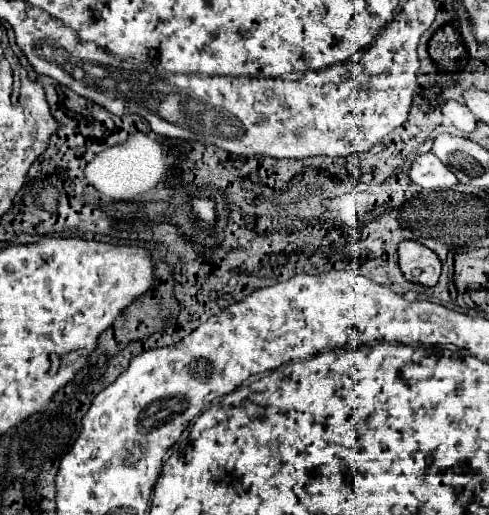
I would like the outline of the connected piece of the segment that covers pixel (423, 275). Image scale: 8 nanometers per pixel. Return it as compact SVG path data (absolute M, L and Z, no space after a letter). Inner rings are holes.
M402 240L398 246L398 256L400 270L404 272L406 280L422 286L434 286L438 282L442 262L438 254L424 244L418 244L416 240Z

